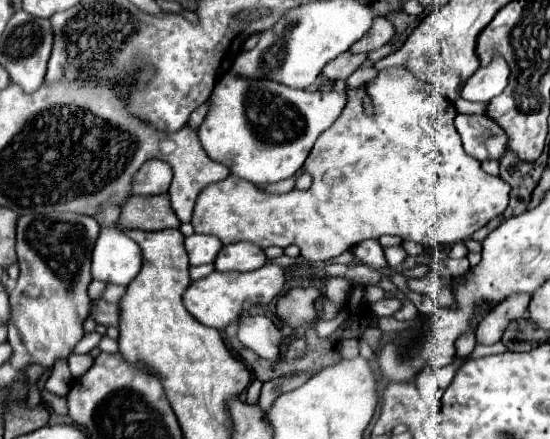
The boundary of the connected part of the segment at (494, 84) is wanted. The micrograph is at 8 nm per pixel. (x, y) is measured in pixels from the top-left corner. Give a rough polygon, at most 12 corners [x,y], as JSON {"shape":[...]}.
{"shape":[[494,56],[476,70],[462,98],[490,102],[508,84],[508,64]]}

